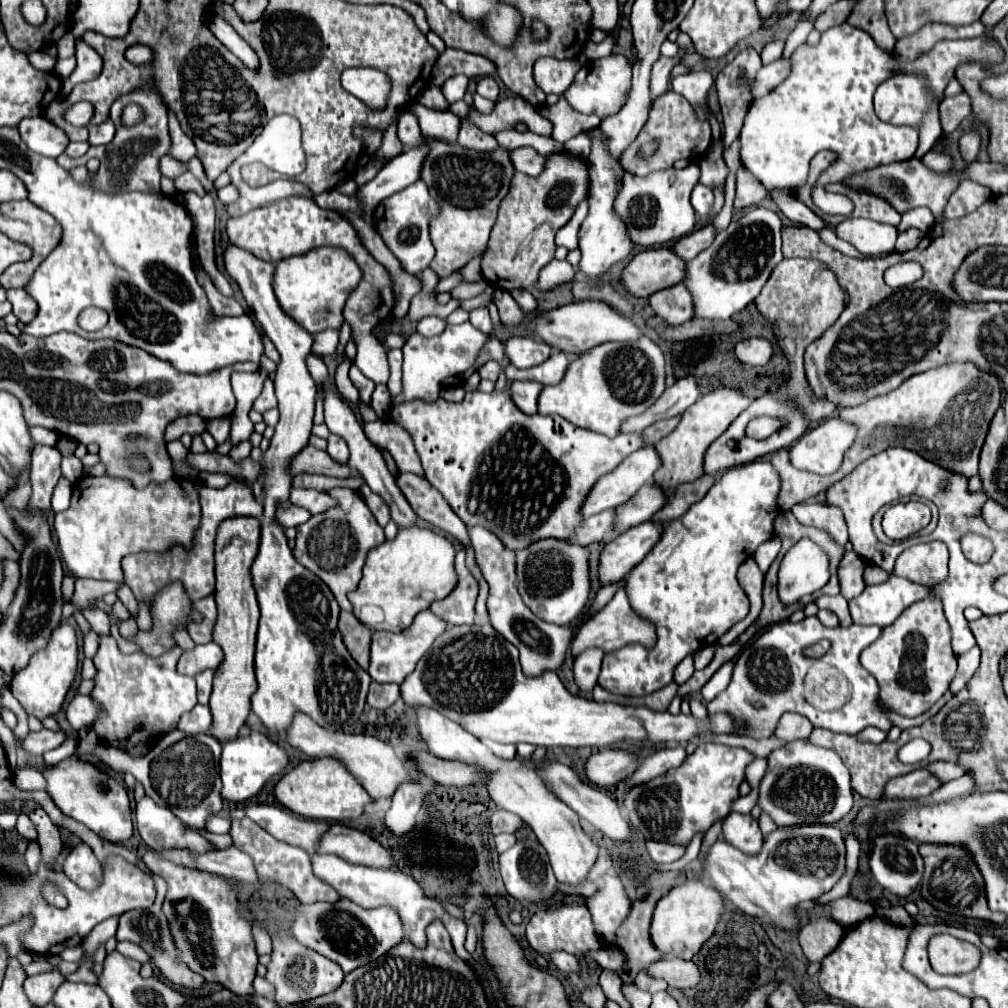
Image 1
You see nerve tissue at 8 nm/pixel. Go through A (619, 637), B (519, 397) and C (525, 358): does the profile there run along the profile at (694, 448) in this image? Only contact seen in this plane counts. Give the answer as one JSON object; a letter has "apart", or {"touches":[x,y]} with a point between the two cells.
{"A":"apart","B":"apart","C":"apart"}

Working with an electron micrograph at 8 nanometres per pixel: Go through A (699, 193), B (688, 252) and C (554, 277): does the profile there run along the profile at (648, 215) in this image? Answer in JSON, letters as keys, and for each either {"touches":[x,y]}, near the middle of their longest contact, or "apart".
{"A":{"touches":[690,200]},"B":{"touches":[683,235]},"C":"apart"}

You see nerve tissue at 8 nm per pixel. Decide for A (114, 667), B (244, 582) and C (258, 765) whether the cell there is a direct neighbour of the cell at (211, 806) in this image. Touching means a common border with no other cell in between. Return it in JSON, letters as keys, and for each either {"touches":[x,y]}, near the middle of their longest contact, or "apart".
{"A":{"touches":[114,748]},"B":{"touches":[215,738]},"C":{"touches":[220,776]}}

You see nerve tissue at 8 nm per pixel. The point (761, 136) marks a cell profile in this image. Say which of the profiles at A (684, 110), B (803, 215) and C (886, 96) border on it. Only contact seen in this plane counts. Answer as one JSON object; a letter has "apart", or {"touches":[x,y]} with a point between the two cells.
{"A":"apart","B":{"touches":[783,188]},"C":{"touches":[902,124]}}

